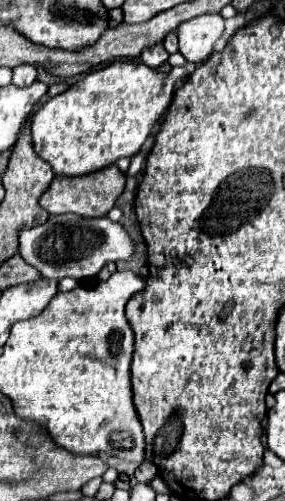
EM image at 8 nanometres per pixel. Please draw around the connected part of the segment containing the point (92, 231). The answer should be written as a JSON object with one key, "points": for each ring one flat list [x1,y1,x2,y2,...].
{"points":[[75,214,49,216,49,220,35,228,25,228,19,234,21,258,35,266,43,278,91,278,109,262,129,260,135,254,135,242,123,224,109,218,83,218]]}

